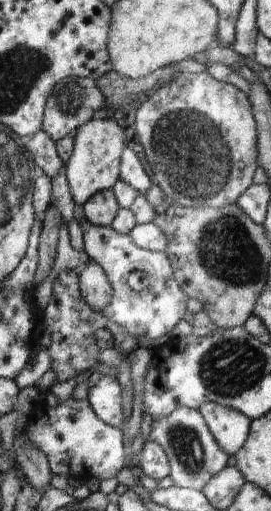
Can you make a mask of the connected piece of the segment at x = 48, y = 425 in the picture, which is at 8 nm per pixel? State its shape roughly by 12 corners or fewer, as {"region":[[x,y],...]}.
{"region":[[88,400],[34,402],[20,438],[51,473],[116,478],[122,432]]}

